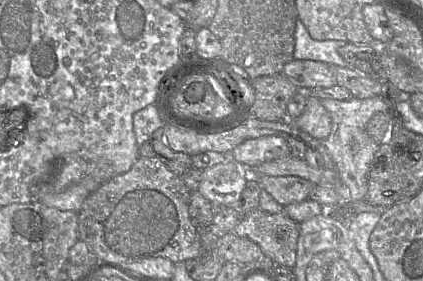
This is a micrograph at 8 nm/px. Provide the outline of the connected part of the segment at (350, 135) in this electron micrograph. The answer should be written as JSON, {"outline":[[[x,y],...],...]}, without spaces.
{"outline":[[[391,93],[366,99],[351,98],[345,101],[321,99],[320,101],[332,120],[331,132],[324,140],[324,145],[335,164],[339,181],[348,189],[353,215],[363,212],[375,212],[381,215],[389,207],[374,207],[365,200],[368,171],[374,155],[380,148],[380,144],[367,134],[366,125],[378,112],[394,111],[395,95]]]}

